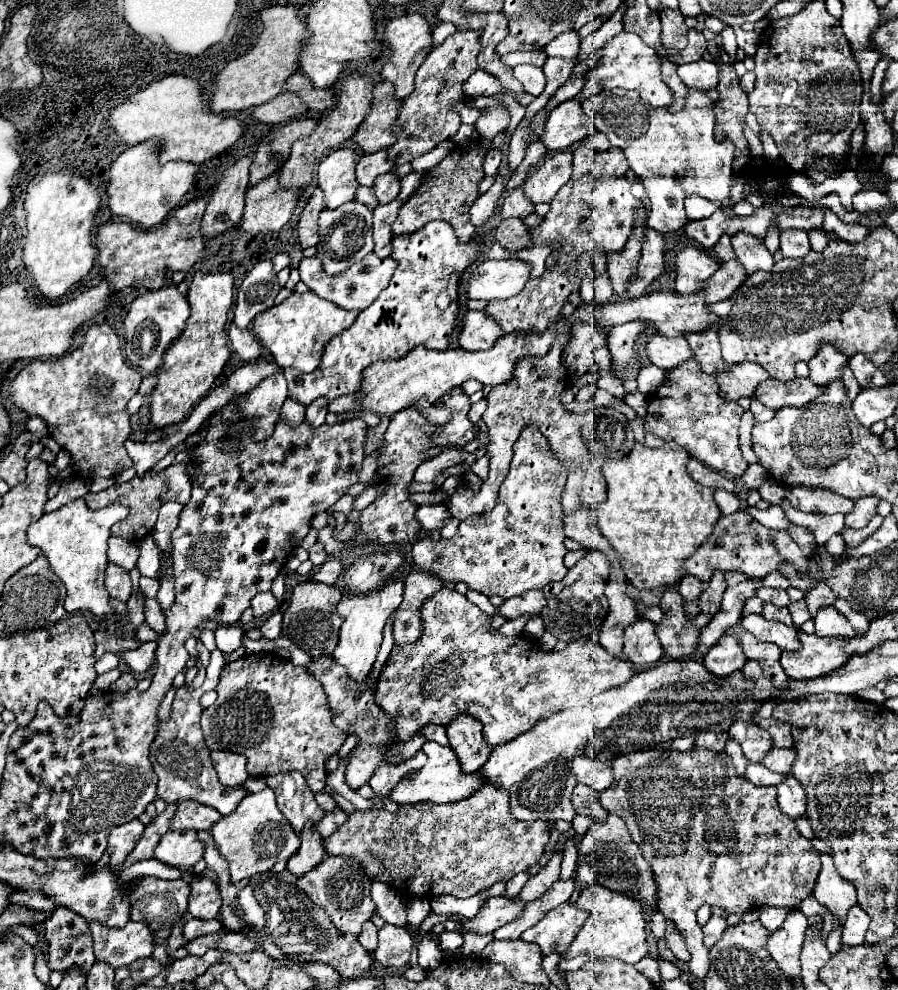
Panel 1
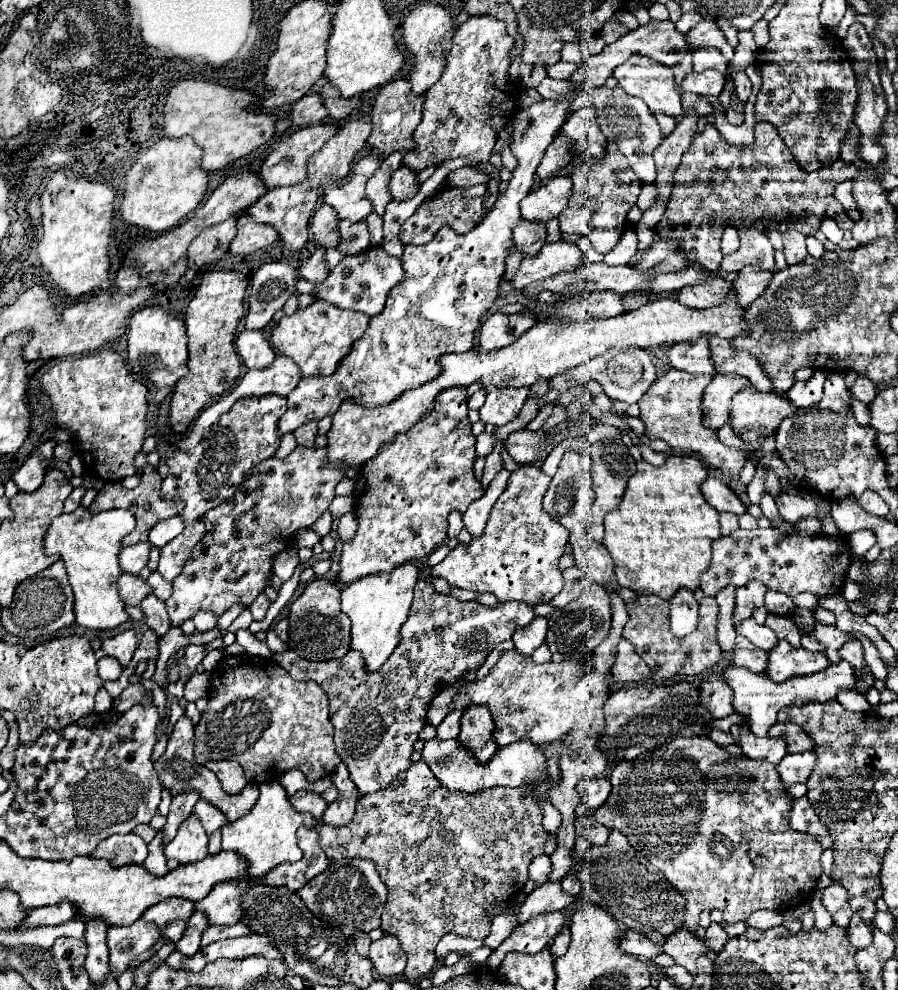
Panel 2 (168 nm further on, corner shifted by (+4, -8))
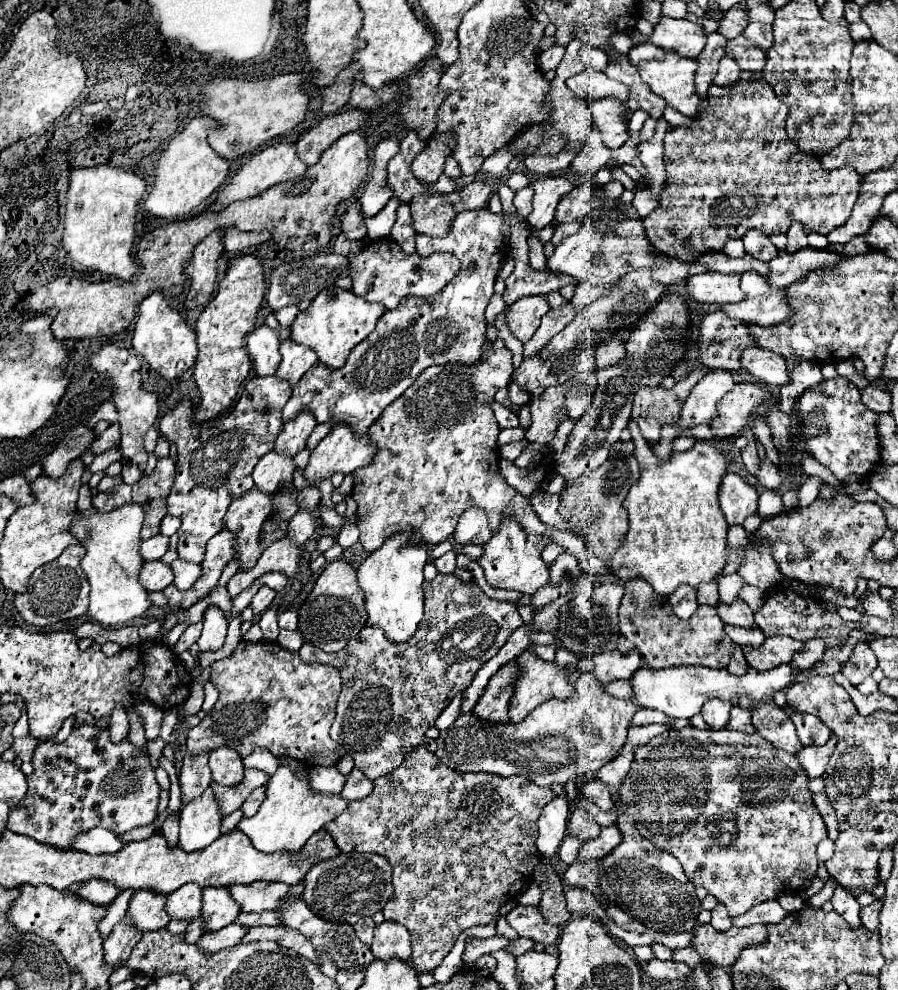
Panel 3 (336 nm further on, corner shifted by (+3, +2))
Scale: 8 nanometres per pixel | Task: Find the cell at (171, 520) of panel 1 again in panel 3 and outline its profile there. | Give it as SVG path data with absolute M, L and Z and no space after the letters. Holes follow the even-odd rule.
M165 516L161 520L161 534L163 536L173 536L179 530L179 520L173 516Z

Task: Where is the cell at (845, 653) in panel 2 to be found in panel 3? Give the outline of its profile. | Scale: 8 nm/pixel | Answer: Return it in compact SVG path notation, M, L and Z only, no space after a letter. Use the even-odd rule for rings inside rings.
M859 642L853 650L853 656L843 664L841 672L845 678L849 678L849 682L853 686L861 684L867 676L871 676L871 672L877 668L877 658L873 654L873 650L865 644Z

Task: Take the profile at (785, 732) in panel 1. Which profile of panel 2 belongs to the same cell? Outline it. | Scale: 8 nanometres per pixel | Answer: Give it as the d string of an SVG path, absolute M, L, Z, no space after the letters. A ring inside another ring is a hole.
M776 722L776 724L768 730L768 736L770 736L770 738L784 738L784 740L786 740L788 754L806 752L806 750L812 750L812 748L814 748L810 736L806 736L806 734L802 732L802 728L794 726L794 724Z

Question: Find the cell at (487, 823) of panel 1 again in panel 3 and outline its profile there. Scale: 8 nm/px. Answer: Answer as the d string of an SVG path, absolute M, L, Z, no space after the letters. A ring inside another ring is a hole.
M419 746L419 748L411 750L405 756L403 764L397 770L393 770L393 772L377 778L375 780L375 790L367 798L349 802L347 810L343 814L339 814L335 820L331 820L325 826L325 830L329 834L333 834L335 842L347 854L349 852L375 852L375 854L381 854L381 856L385 856L389 860L389 864L393 866L393 886L395 886L395 892L393 892L393 898L383 908L385 920L399 922L399 924L403 924L411 932L411 944L413 944L411 964L419 972L433 972L441 964L441 960L451 952L451 948L453 948L453 944L455 944L455 940L459 938L461 932L465 932L467 928L477 926L477 924L489 924L493 920L493 916L497 914L497 910L505 902L517 898L521 894L521 890L525 890L525 886L533 880L533 870L541 862L541 854L535 848L535 840L537 840L537 818L541 816L541 810L553 798L555 798L555 794L551 796L551 788L539 788L537 784L529 782L523 776L501 778L497 774L485 774L485 772L457 772L457 770L451 770L435 754L431 754L425 746Z

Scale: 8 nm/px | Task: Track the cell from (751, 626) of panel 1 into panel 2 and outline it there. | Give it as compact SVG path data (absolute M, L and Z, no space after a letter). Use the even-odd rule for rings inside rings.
M754 618L744 620L742 624L738 624L736 632L746 636L754 646L758 646L758 648L762 648L766 652L770 652L776 646L776 642L778 642L774 632L770 628L766 628L766 626L762 626L762 624L756 624Z

